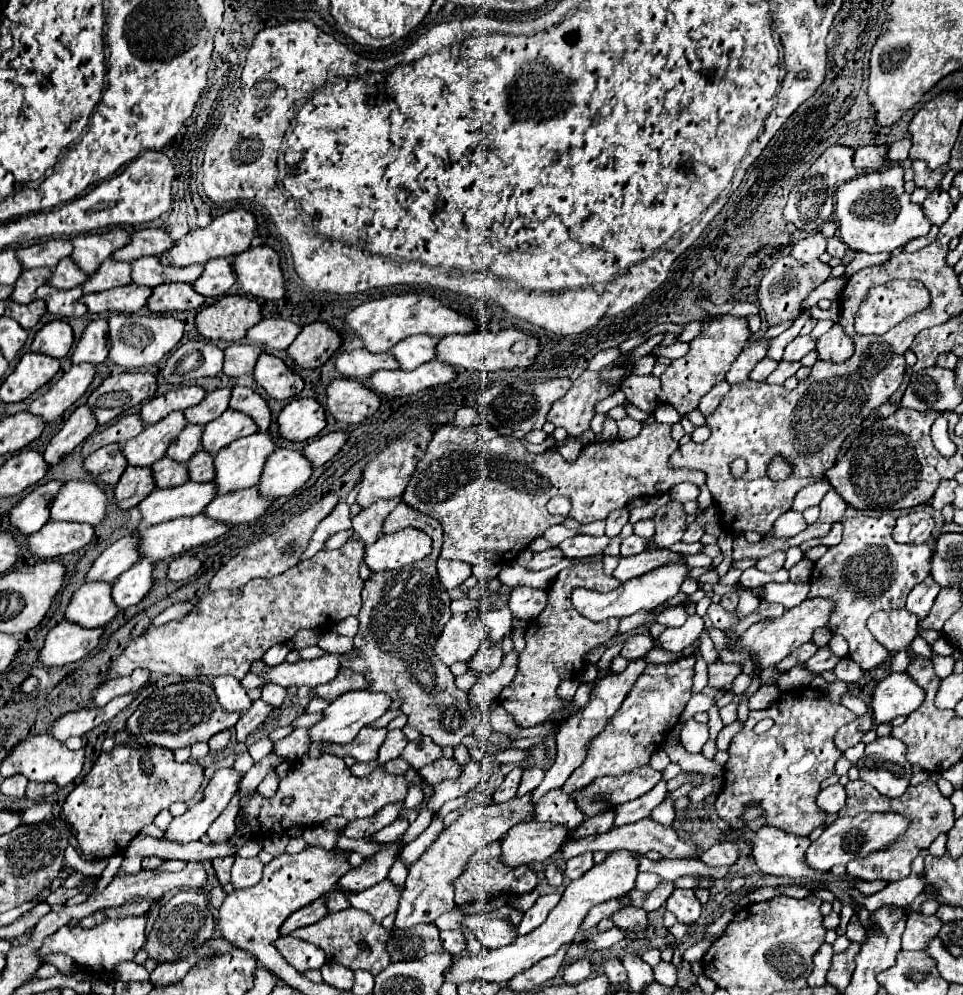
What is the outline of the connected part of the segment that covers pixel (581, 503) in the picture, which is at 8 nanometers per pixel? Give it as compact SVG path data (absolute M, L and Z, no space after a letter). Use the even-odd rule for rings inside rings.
M481 422L481 424L471 426L471 428L457 428L457 426L445 424L445 426L439 426L437 432L433 434L433 440L429 442L429 448L427 448L425 456L419 460L419 464L417 464L417 468L415 468L415 472L413 472L413 476L411 476L411 480L409 480L409 484L407 484L407 488L405 488L405 492L403 492L403 502L405 502L407 506L419 510L421 514L429 514L429 516L433 516L433 518L437 518L437 520L441 522L441 526L443 526L443 550L441 550L441 556L443 556L443 558L447 558L447 560L463 560L463 562L467 562L467 564L471 564L471 566L477 566L477 564L509 564L509 562L513 562L513 560L519 556L519 552L525 550L525 548L529 546L531 540L543 536L543 532L545 532L549 526L561 524L561 522L563 522L561 516L551 516L551 514L547 512L547 508L545 508L547 502L549 502L553 496L557 496L557 494L569 496L569 498L573 500L573 512L571 512L571 514L573 514L573 518L575 518L579 524L589 524L589 522L595 522L595 520L605 520L605 518L609 516L611 510L623 508L633 496L657 496L657 494L665 494L667 490L671 490L673 486L677 486L677 484L681 484L681 482L692 482L697 487L701 487L706 483L706 475L701 471L680 468L674 469L669 465L669 458L671 458L671 454L679 448L679 444L677 444L675 440L671 440L671 426L659 422L653 422L653 424L649 424L649 426L643 426L641 434L639 434L637 438L633 438L633 440L593 442L593 444L589 444L589 446L583 448L581 456L579 456L577 462L573 462L573 464L565 462L563 456L561 456L555 448L543 452L541 456L535 456L535 458L533 458L533 456L529 456L529 454L525 452L525 448L523 448L523 444L521 444L519 440L513 440L513 442L509 442L509 440L511 440L511 438L497 434L497 430L491 428L487 422ZM517 450L521 450L523 458L527 458L525 462L517 458L517 454L519 454Z

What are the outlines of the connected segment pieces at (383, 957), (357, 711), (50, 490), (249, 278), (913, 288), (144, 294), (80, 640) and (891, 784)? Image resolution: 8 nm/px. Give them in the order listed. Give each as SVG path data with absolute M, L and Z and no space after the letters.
M349 908L343 912L331 912L321 922L315 922L305 928L297 928L297 938L319 946L325 952L327 962L343 964L351 970L363 968L363 970L369 970L373 976L377 976L391 962L389 952L385 950L389 930L373 922L373 918L369 918L369 914L365 914L363 910Z
M351 690L329 704L329 708L323 712L325 718L309 728L309 736L313 742L349 744L363 726L369 726L371 722L381 718L389 710L389 706L391 706L391 698L387 694L371 692L371 690Z
M53 480L43 486L37 486L31 494L23 498L21 504L17 504L9 512L9 522L23 534L33 534L41 530L41 526L49 522L49 506L63 484L65 482L61 480Z
M271 246L249 248L235 256L233 268L243 290L255 298L279 300L285 296L285 280L279 254Z
M893 280L881 286L873 286L855 314L855 322L853 322L855 332L857 334L884 334L911 314L925 310L929 302L931 302L929 290L925 288L923 282L917 282L917 280Z
M129 284L129 286L111 288L111 290L97 292L97 294L83 294L81 302L93 314L101 314L101 312L131 314L131 312L141 310L147 304L149 296L151 296L151 288Z
M61 622L49 630L39 660L47 666L65 666L87 656L103 638L105 628L83 628L75 622Z
M893 736L877 738L865 746L865 754L855 762L859 778L879 790L883 796L899 798L909 788L913 776L905 758L905 744Z

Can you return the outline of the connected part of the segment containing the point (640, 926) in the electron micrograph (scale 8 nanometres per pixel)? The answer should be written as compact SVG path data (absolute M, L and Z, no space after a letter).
M627 906L625 910L619 910L615 912L613 916L613 922L617 928L629 932L629 934L637 934L637 932L643 932L647 928L647 912L641 910L641 908L635 908L635 906Z

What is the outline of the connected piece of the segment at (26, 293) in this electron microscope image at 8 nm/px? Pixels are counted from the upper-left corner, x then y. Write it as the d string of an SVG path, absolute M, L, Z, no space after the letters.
M35 268L35 270L25 270L21 274L21 278L15 282L15 290L13 290L13 300L17 304L29 304L33 302L35 290L43 284L47 284L51 278L51 270L49 268Z

